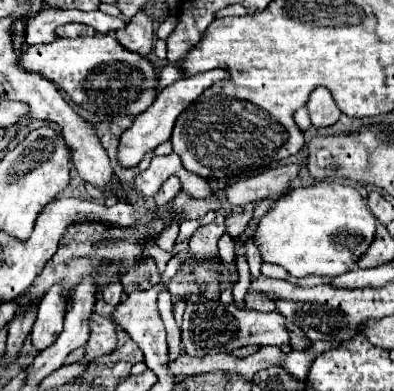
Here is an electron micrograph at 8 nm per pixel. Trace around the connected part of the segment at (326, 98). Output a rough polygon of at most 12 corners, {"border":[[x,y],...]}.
{"border":[[316,87],[308,101],[314,127],[340,119],[330,91]]}

